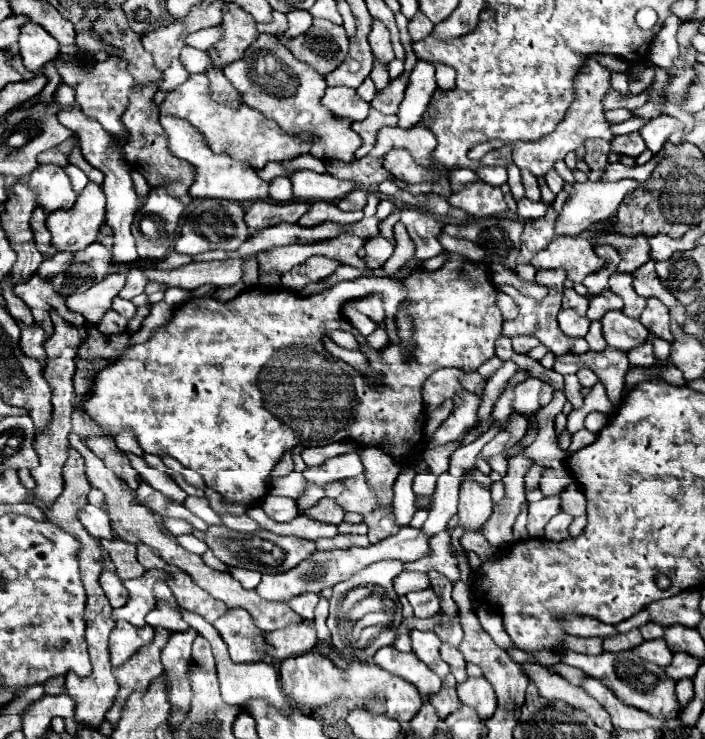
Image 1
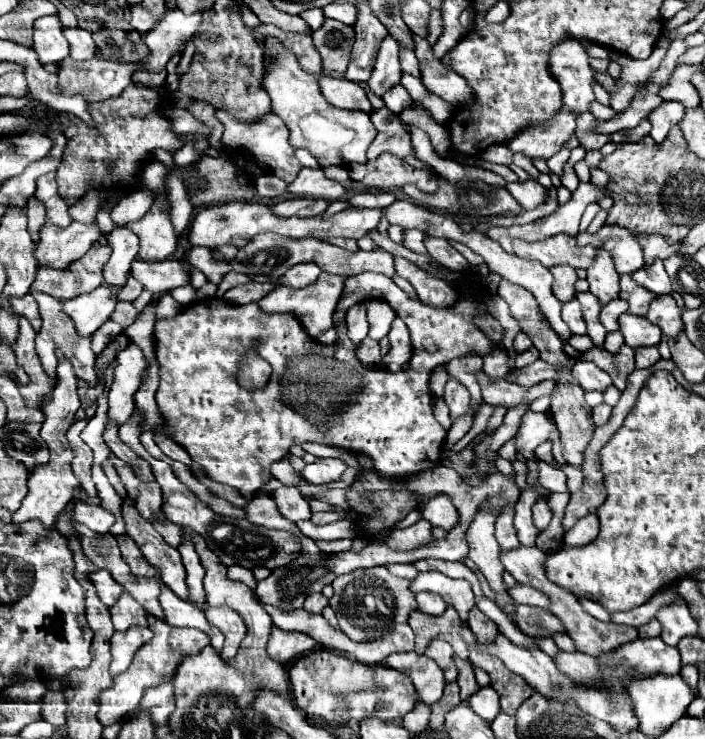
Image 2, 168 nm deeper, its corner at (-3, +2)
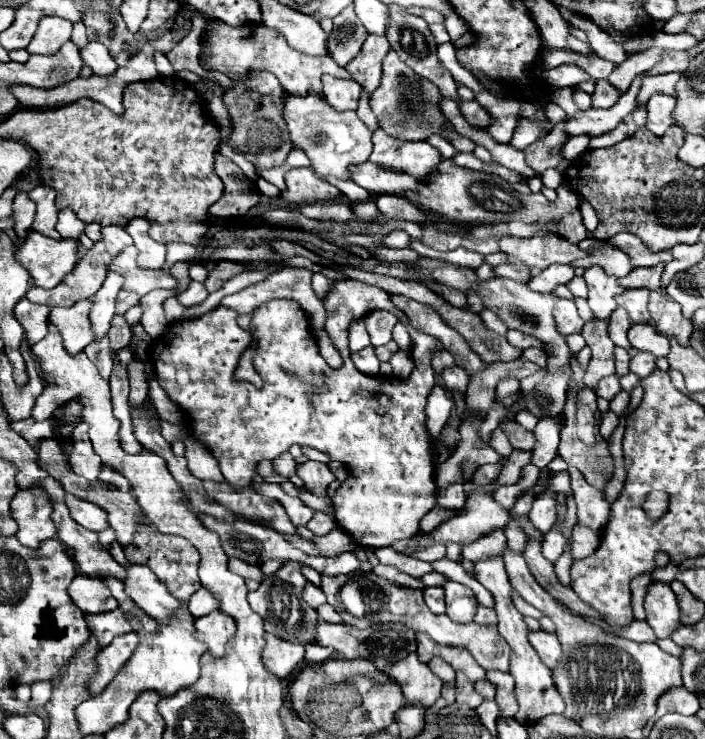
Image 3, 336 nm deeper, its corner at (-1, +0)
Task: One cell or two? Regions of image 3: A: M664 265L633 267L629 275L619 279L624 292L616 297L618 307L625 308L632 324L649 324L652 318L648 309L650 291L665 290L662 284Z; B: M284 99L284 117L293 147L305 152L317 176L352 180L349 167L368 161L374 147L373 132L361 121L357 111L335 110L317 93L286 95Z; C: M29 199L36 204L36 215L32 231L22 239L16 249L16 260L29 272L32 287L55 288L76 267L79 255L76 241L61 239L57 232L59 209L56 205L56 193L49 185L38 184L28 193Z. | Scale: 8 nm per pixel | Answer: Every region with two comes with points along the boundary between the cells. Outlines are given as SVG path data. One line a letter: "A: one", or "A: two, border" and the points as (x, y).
A: two, border (624, 290), (645, 287), (649, 291)
B: one
C: two, border (32, 231), (39, 231), (53, 239), (61, 239)

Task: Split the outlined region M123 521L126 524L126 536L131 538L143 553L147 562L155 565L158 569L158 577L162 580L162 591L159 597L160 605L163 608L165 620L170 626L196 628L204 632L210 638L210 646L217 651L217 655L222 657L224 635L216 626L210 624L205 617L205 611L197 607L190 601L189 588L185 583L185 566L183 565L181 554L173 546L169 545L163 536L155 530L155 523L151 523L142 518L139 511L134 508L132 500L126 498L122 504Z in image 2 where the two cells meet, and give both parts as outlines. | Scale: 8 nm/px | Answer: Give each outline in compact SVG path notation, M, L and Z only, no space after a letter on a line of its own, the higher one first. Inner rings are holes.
M128 497L122 504L122 516L126 524L126 536L139 546L147 562L157 567L162 583L180 599L189 602L189 588L185 583L186 569L181 554L155 530L155 523L142 518Z
M162 585L159 597L165 620L170 626L196 628L210 638L210 646L222 657L224 635L216 626L210 624L205 617L205 611L197 607L192 601L180 599L167 585Z

